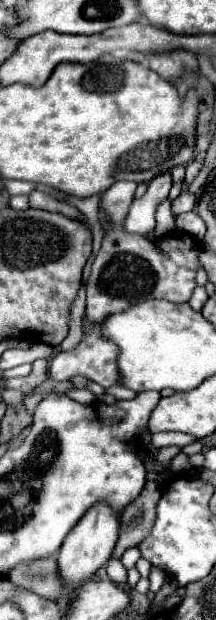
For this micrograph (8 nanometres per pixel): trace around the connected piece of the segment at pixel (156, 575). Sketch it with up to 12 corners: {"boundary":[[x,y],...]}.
{"boundary":[[152,566],[150,590],[158,592],[166,580],[166,572],[158,566]]}

